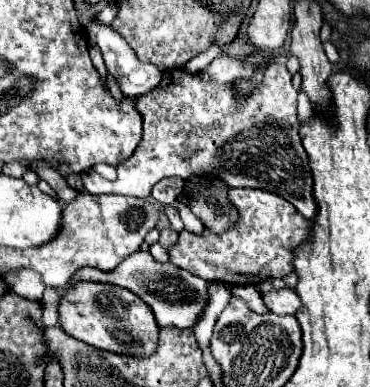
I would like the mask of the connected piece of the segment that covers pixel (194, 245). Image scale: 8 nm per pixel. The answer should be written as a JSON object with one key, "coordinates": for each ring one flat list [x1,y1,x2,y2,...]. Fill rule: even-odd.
{"coordinates":[[229,188,227,190,229,204,237,210,239,218,233,228,229,228,223,234,215,234,209,228,203,228,201,234,181,230,177,244,169,248,169,262,175,266,183,266,185,270,191,270,191,274,197,274,205,280,219,280,229,286,237,284,257,284,261,278,285,278,289,272,293,272,293,252,297,246,305,244,309,240,311,222,303,218,291,202,285,198,257,188]]}

